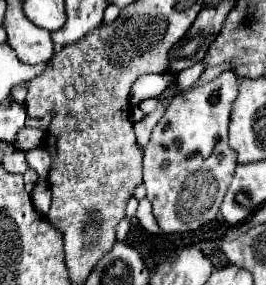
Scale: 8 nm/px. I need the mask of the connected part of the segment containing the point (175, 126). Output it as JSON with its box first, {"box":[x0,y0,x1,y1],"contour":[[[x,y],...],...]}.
{"box":[144,72,240,234],"contour":[[[222,72],[206,84],[194,84],[184,94],[174,96],[164,118],[152,130],[144,150],[144,186],[154,216],[166,234],[198,230],[218,214],[224,190],[238,166],[236,152],[228,146],[228,124],[238,86],[240,82],[232,72]]]}

